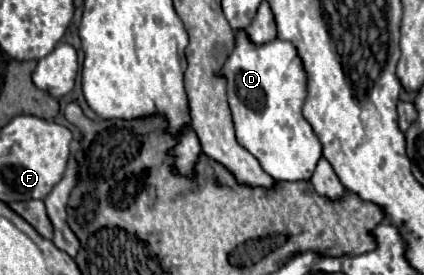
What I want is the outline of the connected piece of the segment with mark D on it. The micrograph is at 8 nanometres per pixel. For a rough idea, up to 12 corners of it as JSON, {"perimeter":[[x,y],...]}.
{"perimeter":[[237,30],[217,72],[239,144],[275,180],[309,180],[295,46]]}

